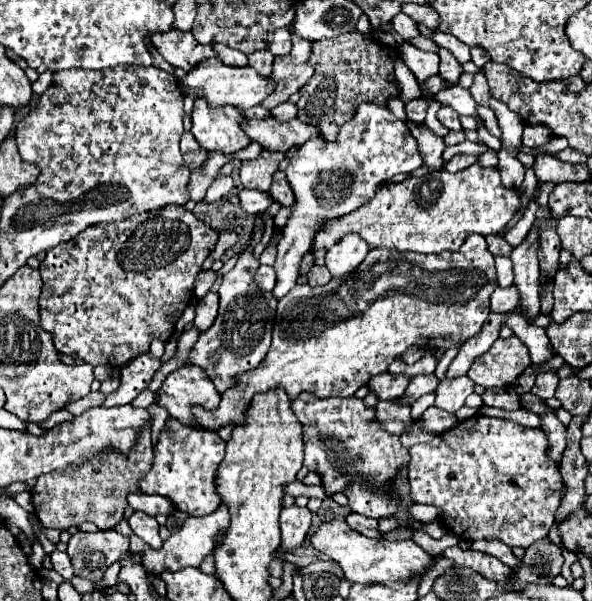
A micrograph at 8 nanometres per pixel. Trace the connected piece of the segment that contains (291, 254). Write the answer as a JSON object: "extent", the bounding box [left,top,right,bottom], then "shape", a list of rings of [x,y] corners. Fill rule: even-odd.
{"extent":[272,105,422,299],"shape":[[[358,105],[356,115],[346,125],[342,125],[334,143],[320,137],[306,141],[306,145],[298,149],[286,167],[286,177],[294,189],[296,203],[278,243],[278,255],[274,263],[276,287],[272,289],[272,295],[282,299],[296,285],[300,259],[310,251],[314,229],[324,219],[354,211],[358,205],[364,205],[370,201],[370,197],[374,197],[380,183],[390,181],[396,173],[410,173],[420,165],[422,157],[418,143],[412,137],[408,125],[380,105]]]}

